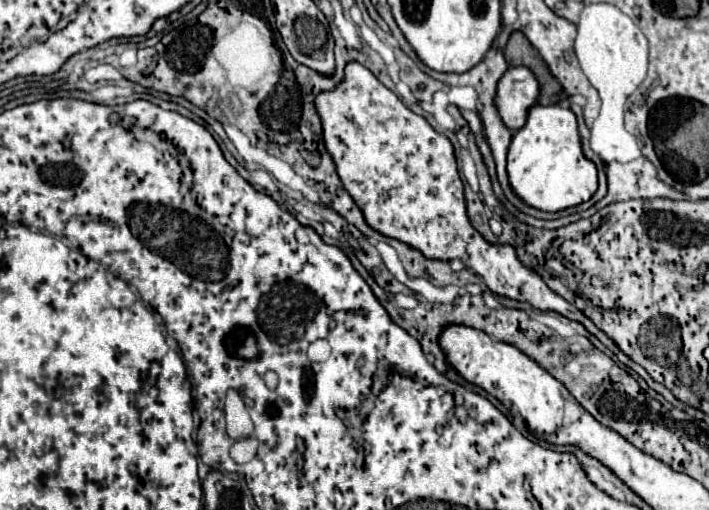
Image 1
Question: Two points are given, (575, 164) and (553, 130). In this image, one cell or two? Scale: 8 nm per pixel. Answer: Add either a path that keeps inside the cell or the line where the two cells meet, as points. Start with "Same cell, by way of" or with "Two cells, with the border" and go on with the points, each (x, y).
Same cell, by way of (571, 146)

